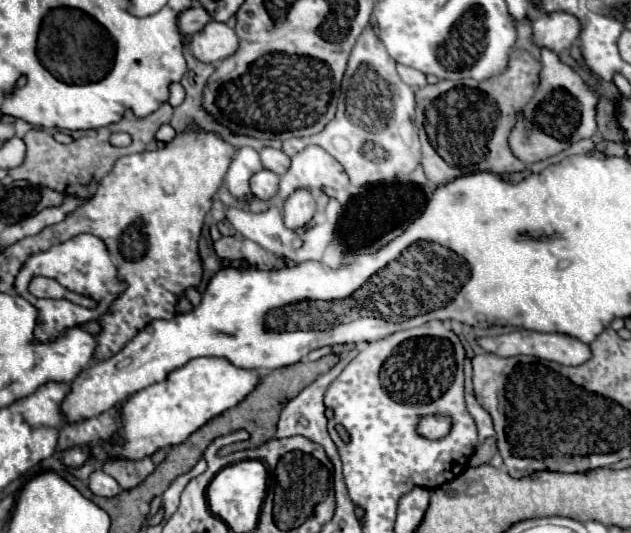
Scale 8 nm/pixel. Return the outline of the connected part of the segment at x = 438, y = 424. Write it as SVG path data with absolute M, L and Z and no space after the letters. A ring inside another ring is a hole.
M440 414L438 416L426 416L418 424L418 432L426 438L436 440L436 438L444 438L450 432L450 426L452 426L452 422L448 416L440 416Z

